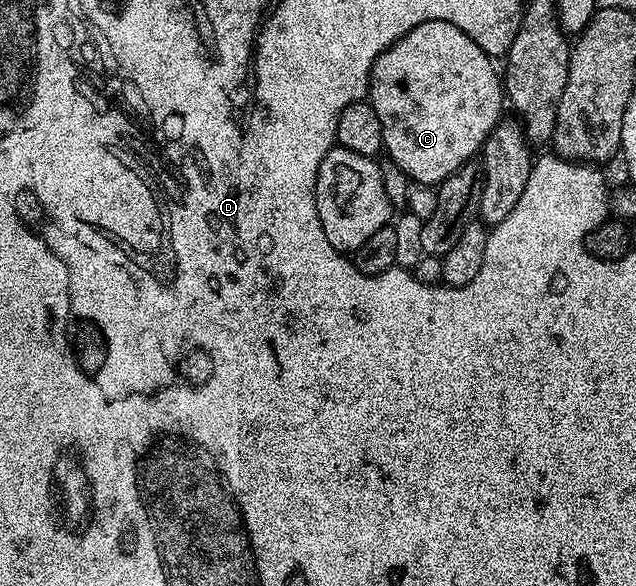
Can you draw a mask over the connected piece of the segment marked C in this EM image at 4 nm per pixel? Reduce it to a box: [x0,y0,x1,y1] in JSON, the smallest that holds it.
[367,20,503,187]

